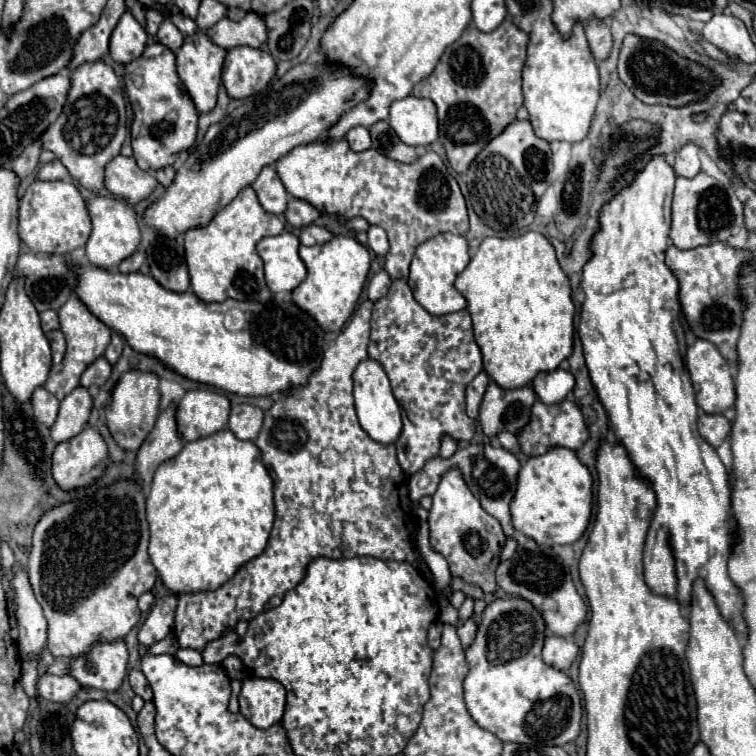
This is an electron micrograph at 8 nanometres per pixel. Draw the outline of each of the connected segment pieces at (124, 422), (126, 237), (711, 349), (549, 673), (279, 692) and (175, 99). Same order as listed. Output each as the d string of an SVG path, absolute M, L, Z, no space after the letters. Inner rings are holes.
M129 370L121 376L113 390L113 408L107 408L107 428L115 442L123 450L139 450L147 434L153 430L153 424L159 414L159 376L153 372Z
M95 196L93 200L89 200L87 208L93 220L93 230L87 240L87 258L97 268L115 270L125 258L135 254L139 248L141 234L137 226L137 214L131 206L113 196Z
M697 340L687 350L685 364L687 364L687 370L691 374L697 406L705 414L723 414L725 410L733 408L733 404L735 404L735 384L733 384L733 376L731 376L731 364L719 354L715 344L711 344L707 340Z
M509 596L497 598L483 610L481 624L477 628L477 636L469 646L467 664L469 674L465 678L465 704L471 718L491 734L495 734L503 742L515 744L541 744L541 746L561 746L565 742L573 742L579 736L581 724L581 698L577 694L571 678L551 668L541 658L541 648L545 642L545 620L541 612L525 598Z
M245 678L239 694L241 714L257 728L269 728L283 718L285 688L277 680Z
M155 42L145 48L141 58L125 66L123 78L125 91L135 112L131 126L131 146L139 168L159 170L173 164L181 152L195 144L197 134L197 116L193 116L195 106L177 76L175 54L167 46Z

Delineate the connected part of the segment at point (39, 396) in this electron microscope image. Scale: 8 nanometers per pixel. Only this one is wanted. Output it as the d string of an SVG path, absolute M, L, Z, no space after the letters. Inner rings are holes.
M39 386L33 392L31 402L33 402L33 412L35 412L37 420L41 420L41 424L45 424L45 426L51 426L59 412L59 400L51 392L47 392L43 386Z

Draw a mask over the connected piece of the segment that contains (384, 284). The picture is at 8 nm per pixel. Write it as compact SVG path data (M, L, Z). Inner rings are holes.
M385 270L377 272L377 274L371 278L371 282L369 282L369 288L367 288L369 300L373 300L373 302L375 302L375 300L383 298L383 296L387 294L389 286L391 286L391 278L387 276L387 272L385 272Z

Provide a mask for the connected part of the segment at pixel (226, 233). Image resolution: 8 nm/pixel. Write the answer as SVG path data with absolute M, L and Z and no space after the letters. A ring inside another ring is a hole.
M245 186L233 202L217 210L207 226L185 232L185 258L193 292L205 302L235 300L269 300L271 292L263 278L263 260L257 254L257 242L265 236L277 236L285 230L281 216L269 214L257 200L251 186Z

